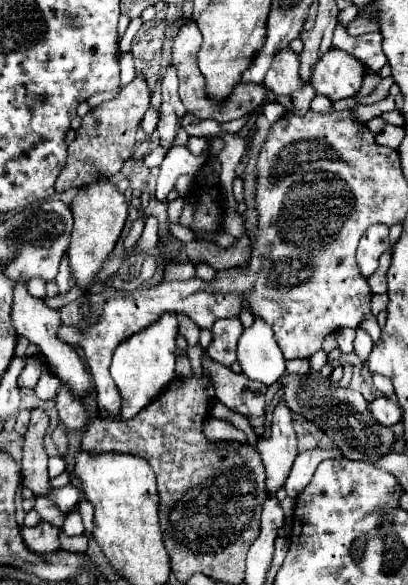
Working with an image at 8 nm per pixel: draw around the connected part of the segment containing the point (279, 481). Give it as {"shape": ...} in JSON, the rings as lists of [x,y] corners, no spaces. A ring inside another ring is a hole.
{"shape":[[[282,397],[272,411],[272,435],[266,441],[258,441],[258,453],[262,455],[266,469],[266,489],[274,495],[278,487],[284,485],[298,455],[296,433],[292,429],[292,411],[286,409]]]}

